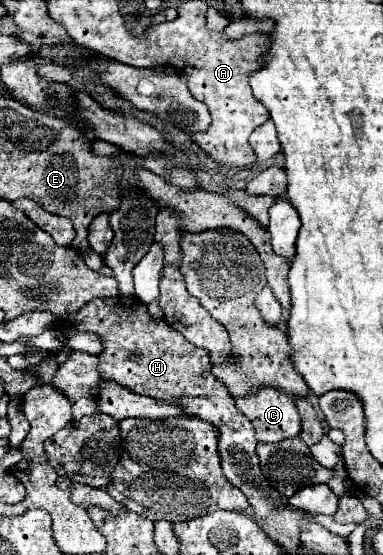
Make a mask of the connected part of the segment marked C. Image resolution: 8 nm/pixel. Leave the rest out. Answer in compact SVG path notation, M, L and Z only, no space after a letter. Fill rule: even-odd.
M266 388L236 402L238 410L252 422L258 442L280 442L300 434L296 404L284 392Z

